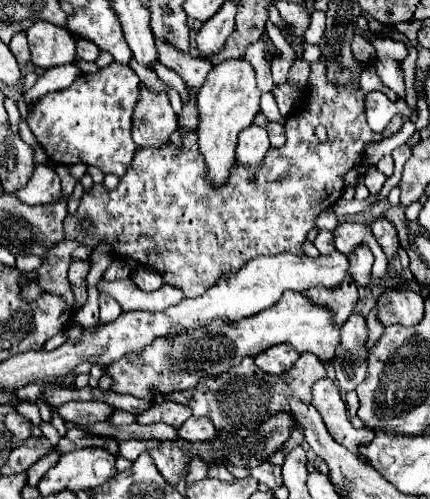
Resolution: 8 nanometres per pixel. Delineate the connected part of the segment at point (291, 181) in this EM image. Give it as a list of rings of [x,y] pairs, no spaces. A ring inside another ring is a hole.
[[[322,58],[310,64],[306,98],[286,116],[284,122],[286,144],[282,148],[270,148],[260,164],[234,164],[228,180],[222,186],[212,186],[206,180],[206,162],[198,150],[196,132],[188,132],[186,136],[182,136],[182,146],[168,142],[160,148],[136,148],[128,172],[120,178],[120,184],[114,190],[108,190],[102,184],[94,184],[84,192],[76,214],[68,214],[64,218],[64,236],[68,240],[74,238],[90,248],[106,242],[114,258],[134,258],[138,264],[156,270],[162,276],[164,284],[182,290],[186,298],[200,296],[200,292],[216,284],[216,280],[220,280],[224,272],[236,272],[236,268],[242,268],[248,260],[260,254],[304,254],[302,244],[306,240],[306,234],[316,228],[316,216],[322,210],[328,210],[342,196],[344,174],[356,166],[360,156],[364,156],[364,148],[368,144],[394,136],[404,124],[402,116],[394,116],[384,132],[376,134],[370,130],[364,110],[366,94],[378,90],[386,94],[392,102],[398,100],[398,96],[380,80],[374,64],[362,66],[360,74],[356,76],[356,80],[360,82],[360,90],[354,90],[352,84],[340,86],[336,82],[330,82],[326,78],[326,72],[326,62]],[[316,126],[326,128],[326,142],[320,142],[316,138]],[[84,218],[92,222],[92,232],[88,234],[82,232],[78,226]]]

